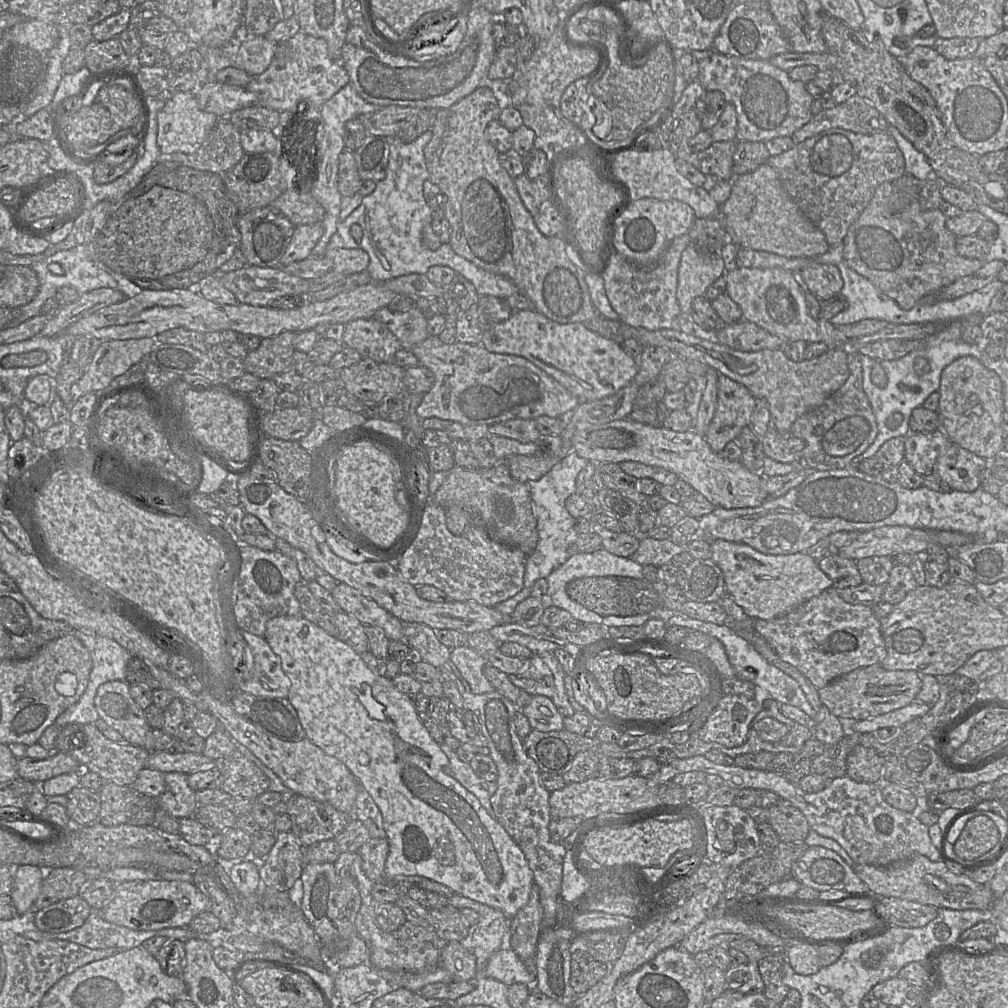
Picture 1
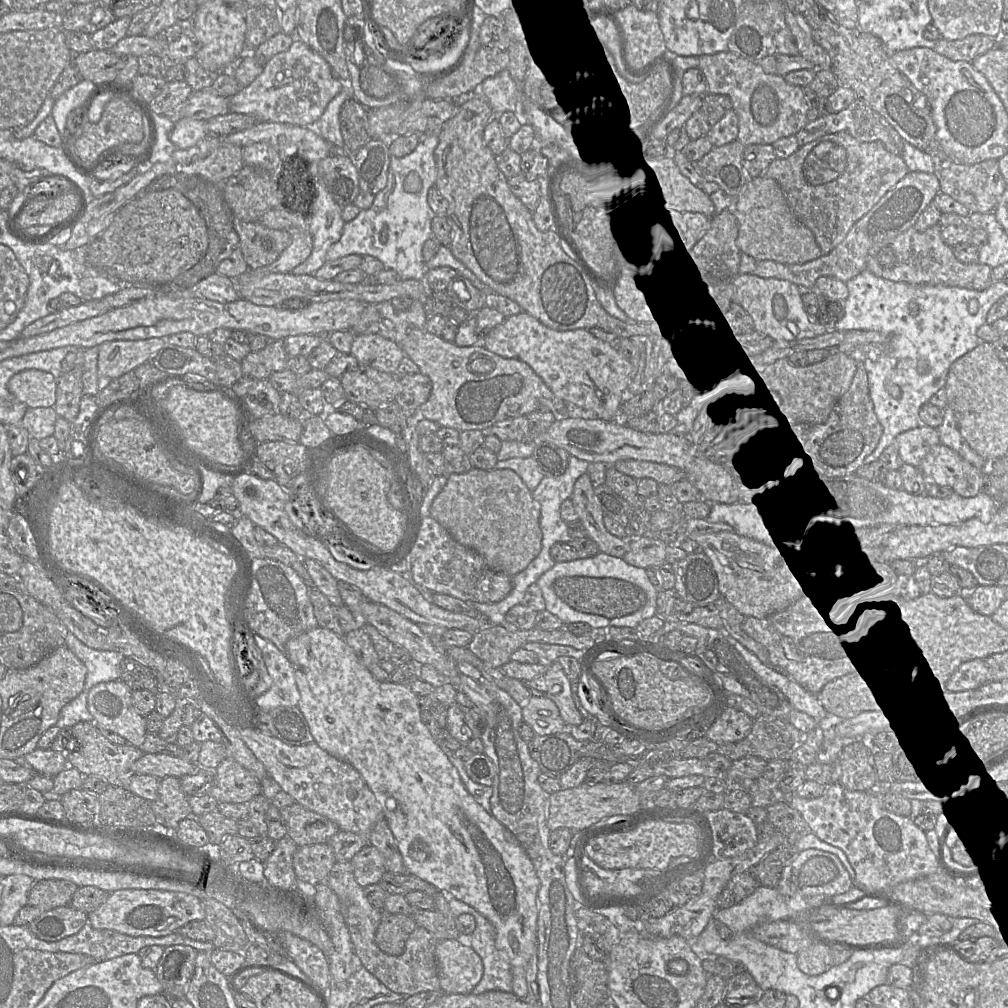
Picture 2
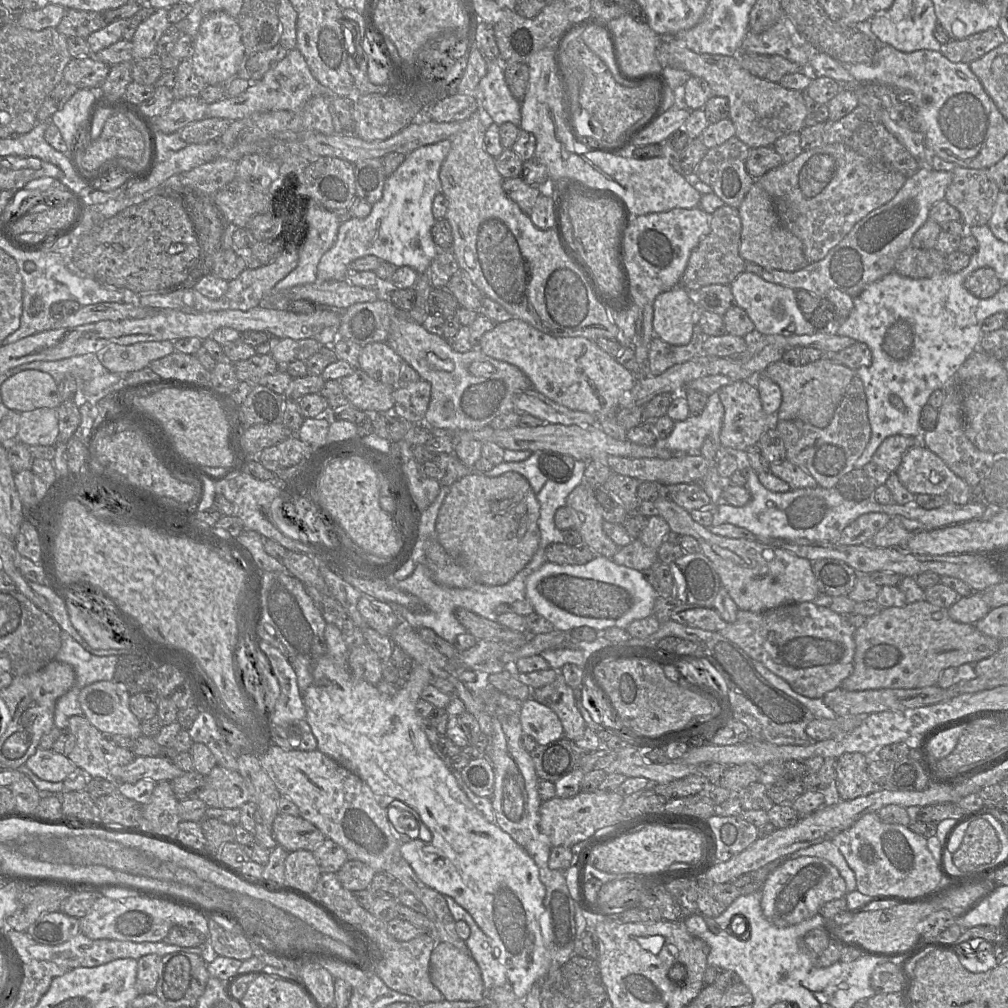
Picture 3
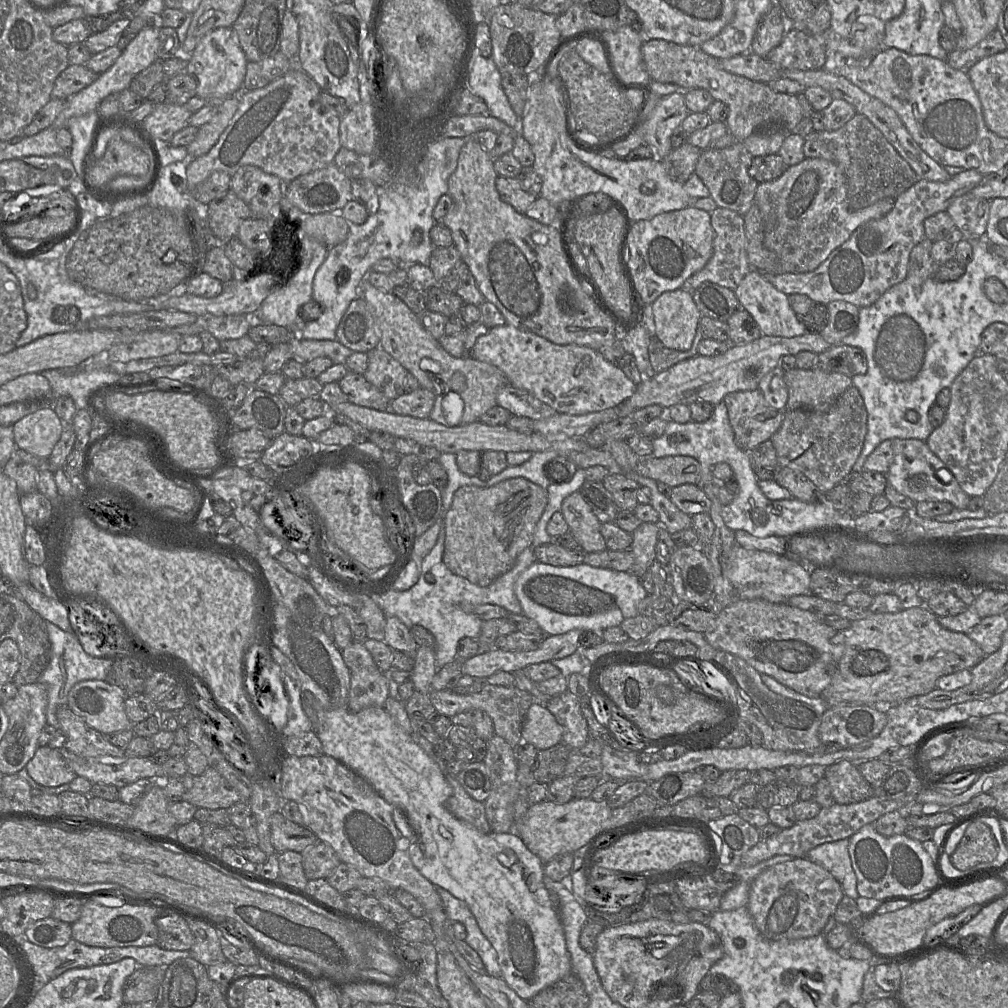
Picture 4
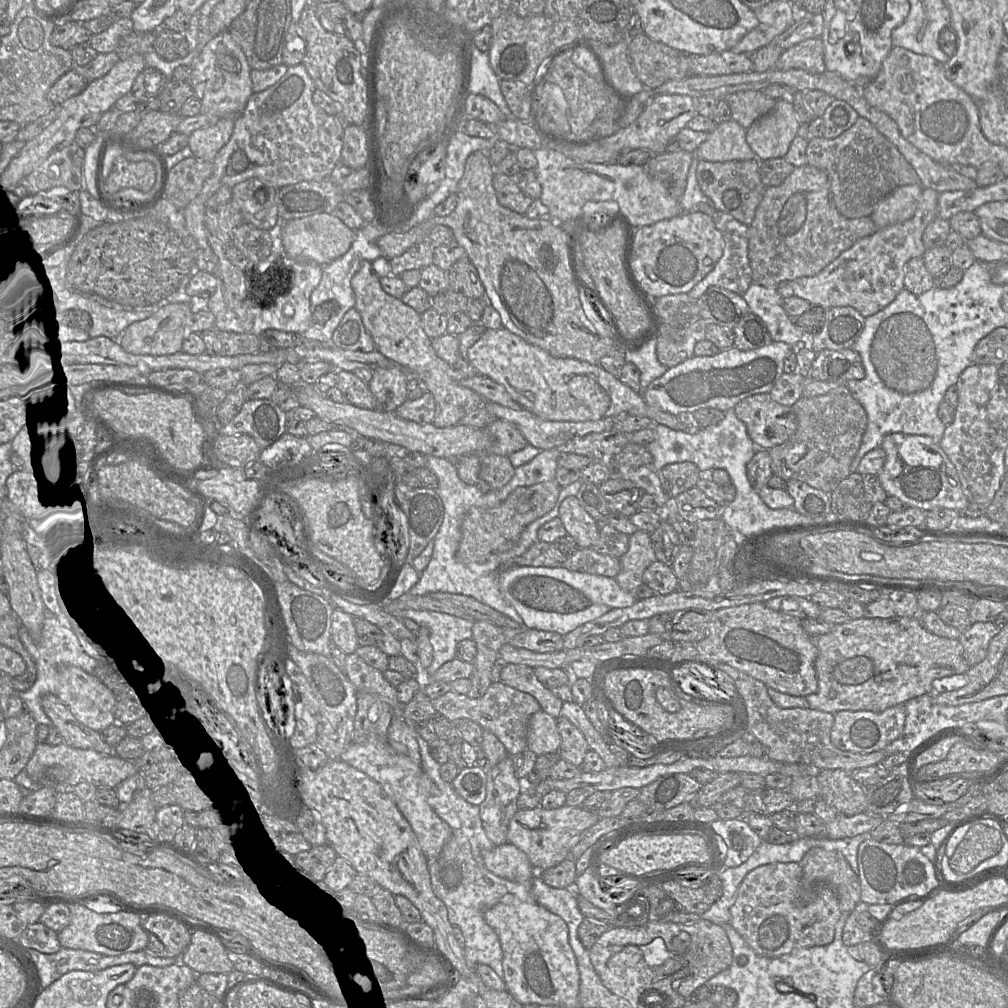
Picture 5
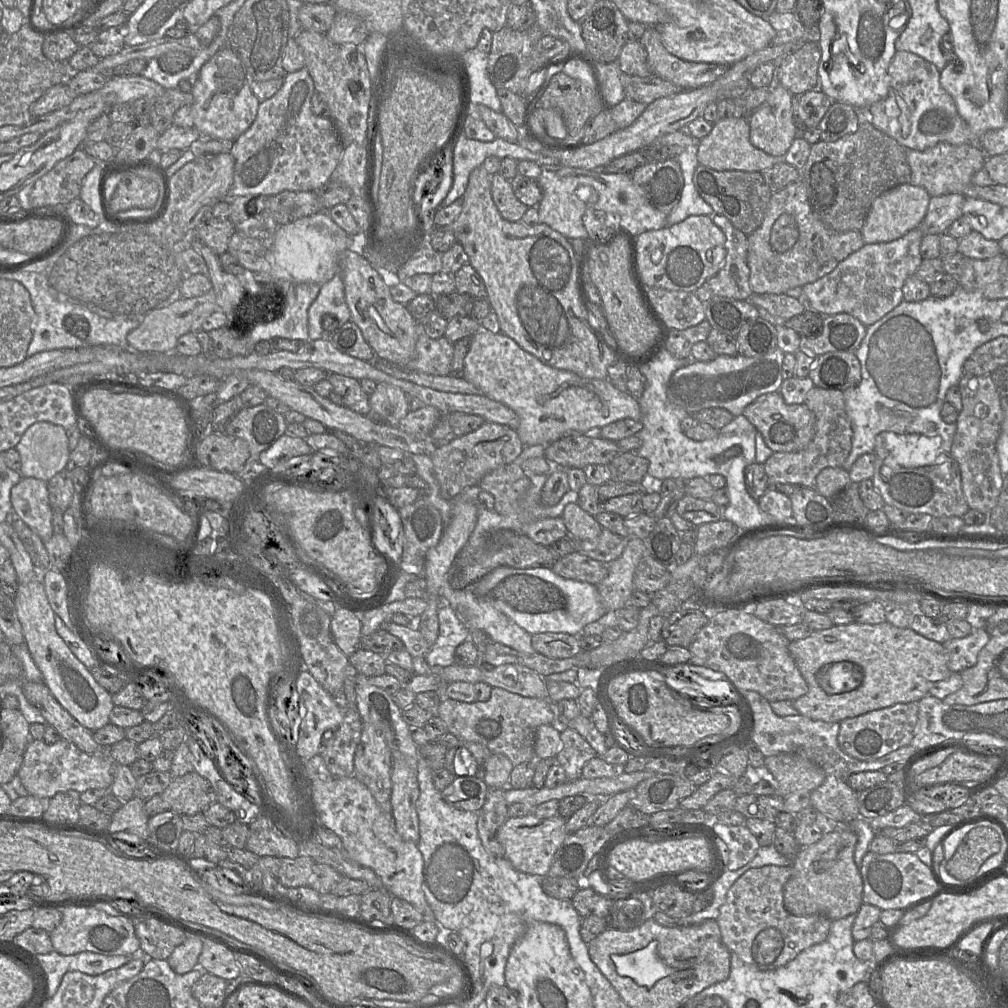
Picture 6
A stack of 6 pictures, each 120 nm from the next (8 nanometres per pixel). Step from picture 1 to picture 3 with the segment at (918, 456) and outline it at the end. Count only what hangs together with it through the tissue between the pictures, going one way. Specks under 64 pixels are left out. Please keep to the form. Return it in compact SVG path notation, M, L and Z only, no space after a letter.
M923 434L922 436L889 436L879 445L871 461L893 473L900 466L904 453L914 446L923 446Z

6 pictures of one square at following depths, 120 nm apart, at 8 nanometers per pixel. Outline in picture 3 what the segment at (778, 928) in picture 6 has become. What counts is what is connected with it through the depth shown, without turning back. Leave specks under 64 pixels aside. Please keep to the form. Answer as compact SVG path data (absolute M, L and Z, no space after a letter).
M813 856L787 858L766 878L761 888L761 909L777 927L789 927L815 916L827 902L845 897L846 884L829 861Z

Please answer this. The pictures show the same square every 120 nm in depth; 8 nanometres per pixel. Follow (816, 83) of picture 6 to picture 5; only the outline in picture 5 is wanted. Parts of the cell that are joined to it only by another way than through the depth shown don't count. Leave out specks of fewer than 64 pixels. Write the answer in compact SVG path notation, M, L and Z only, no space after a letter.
M821 38L808 39L783 50L775 69L779 71L801 69L812 74L826 71Z

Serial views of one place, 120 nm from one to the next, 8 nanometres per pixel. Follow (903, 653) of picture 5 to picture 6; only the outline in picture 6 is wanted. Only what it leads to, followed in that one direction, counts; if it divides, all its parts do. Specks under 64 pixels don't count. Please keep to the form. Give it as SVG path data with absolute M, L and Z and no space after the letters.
M886 621L880 624L852 622L813 631L804 639L789 642L788 651L808 685L808 692L793 701L794 707L799 714L824 722L841 722L898 703L918 702L929 694L936 682L952 674L943 644L927 639L909 627L898 628Z

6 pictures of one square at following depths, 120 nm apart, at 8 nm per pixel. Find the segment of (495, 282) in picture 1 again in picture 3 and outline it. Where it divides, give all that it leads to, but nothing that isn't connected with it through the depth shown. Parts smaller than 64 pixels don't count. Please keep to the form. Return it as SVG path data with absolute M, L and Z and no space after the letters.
M445 139L435 144L419 147L407 154L399 168L386 178L382 198L372 205L370 214L365 218L352 217L341 223L335 244L319 261L317 282L347 280L350 263L368 255L376 256L396 267L411 267L418 274L423 274L429 270L432 261L440 251L431 233L431 229L436 222L432 212L433 200L442 190L439 172L450 148L451 140Z

